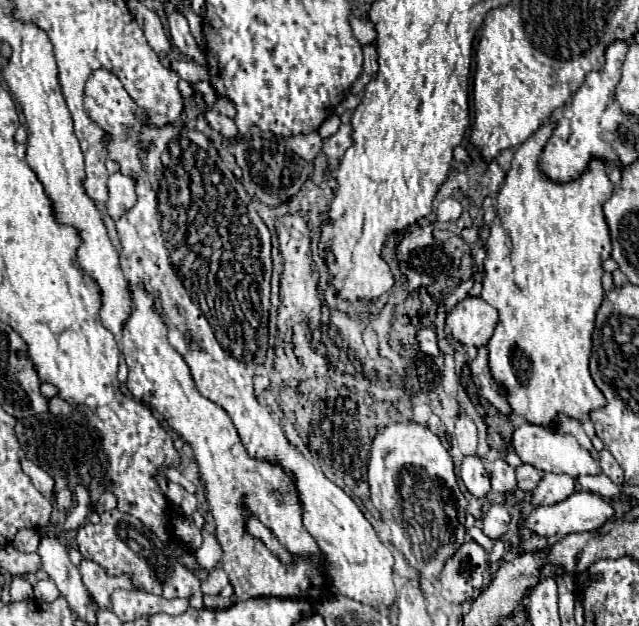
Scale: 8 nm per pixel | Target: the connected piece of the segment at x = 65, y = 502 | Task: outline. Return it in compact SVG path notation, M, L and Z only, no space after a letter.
M64 488L64 490L60 490L56 494L56 506L60 510L70 510L72 508L72 502L74 502L74 498L72 498L72 492L68 488Z

